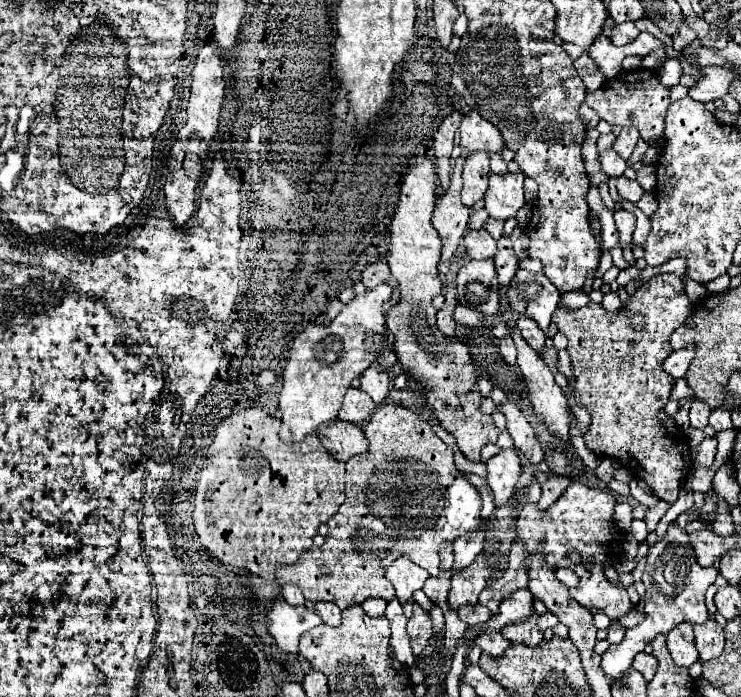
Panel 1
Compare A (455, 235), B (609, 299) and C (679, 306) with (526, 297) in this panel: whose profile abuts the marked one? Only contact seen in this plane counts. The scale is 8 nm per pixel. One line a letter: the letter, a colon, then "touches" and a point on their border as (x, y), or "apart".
A: apart
B: apart
C: touches (553, 314)

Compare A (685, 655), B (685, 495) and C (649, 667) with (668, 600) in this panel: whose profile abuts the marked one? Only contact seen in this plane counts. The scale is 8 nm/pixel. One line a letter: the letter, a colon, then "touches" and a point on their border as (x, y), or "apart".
A: touches (678, 624)
B: touches (666, 532)
C: touches (634, 657)

